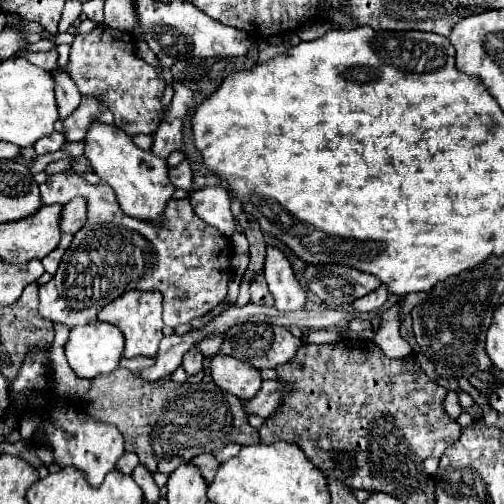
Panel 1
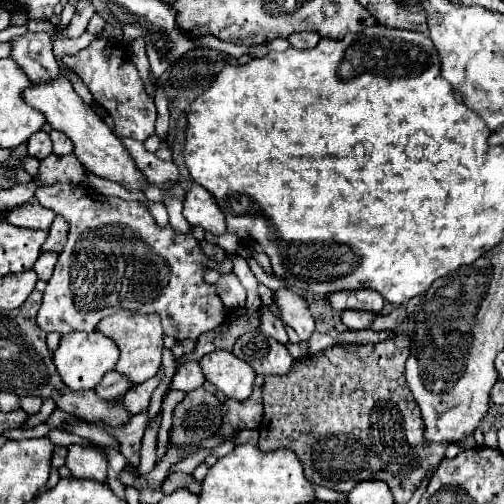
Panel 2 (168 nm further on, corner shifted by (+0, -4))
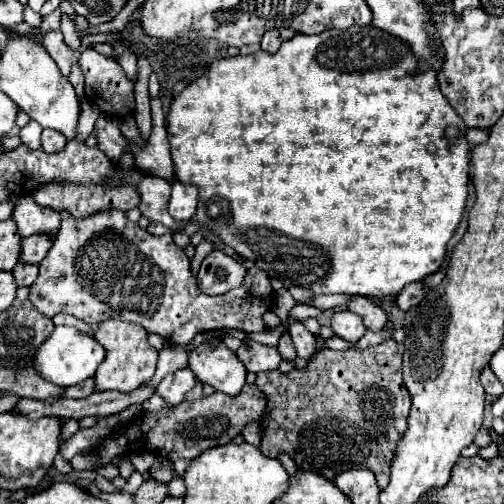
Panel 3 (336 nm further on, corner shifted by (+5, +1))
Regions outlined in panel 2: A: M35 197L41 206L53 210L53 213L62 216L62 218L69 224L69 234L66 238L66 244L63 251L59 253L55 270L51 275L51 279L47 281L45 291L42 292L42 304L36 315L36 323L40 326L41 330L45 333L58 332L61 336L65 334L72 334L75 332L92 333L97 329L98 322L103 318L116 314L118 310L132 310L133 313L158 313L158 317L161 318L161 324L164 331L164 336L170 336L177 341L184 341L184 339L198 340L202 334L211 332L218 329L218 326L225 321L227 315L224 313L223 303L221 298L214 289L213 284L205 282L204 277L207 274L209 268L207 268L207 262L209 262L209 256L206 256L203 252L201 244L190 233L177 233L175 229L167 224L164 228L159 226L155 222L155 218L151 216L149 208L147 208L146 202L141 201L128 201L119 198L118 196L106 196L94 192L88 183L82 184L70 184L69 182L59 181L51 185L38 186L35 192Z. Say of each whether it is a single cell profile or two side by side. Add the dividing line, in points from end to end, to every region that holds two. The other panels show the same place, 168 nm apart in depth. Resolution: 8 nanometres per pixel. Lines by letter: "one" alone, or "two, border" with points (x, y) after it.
A: one

